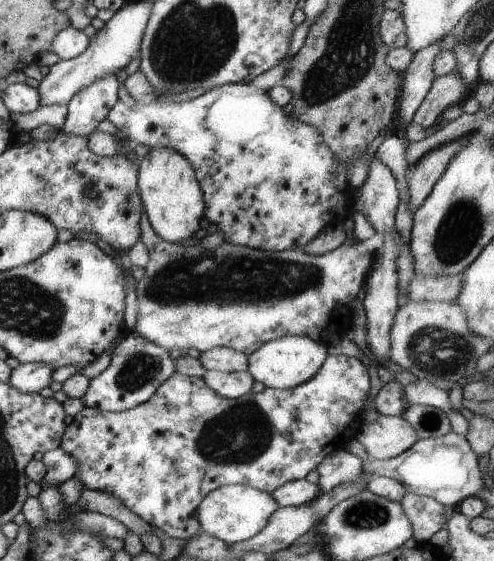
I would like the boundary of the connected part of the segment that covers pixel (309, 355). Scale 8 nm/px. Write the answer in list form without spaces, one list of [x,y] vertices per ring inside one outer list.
[[[285,335],[271,339],[257,347],[247,357],[247,372],[254,381],[272,389],[288,389],[309,380],[323,364],[327,350],[325,345],[303,335]]]

